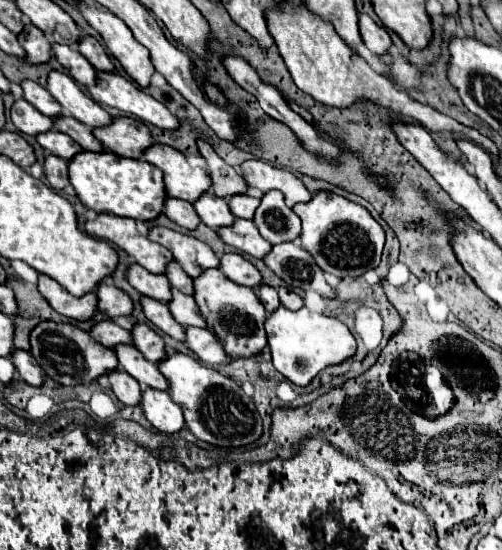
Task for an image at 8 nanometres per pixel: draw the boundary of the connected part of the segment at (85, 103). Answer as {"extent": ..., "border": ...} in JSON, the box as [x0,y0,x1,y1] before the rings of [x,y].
{"extent":[47,70,113,128],"border":[[[53,70],[49,74],[47,90],[63,106],[65,116],[75,118],[89,128],[101,128],[113,122],[113,116],[105,112],[91,96],[87,96],[85,90],[69,74]]]}

